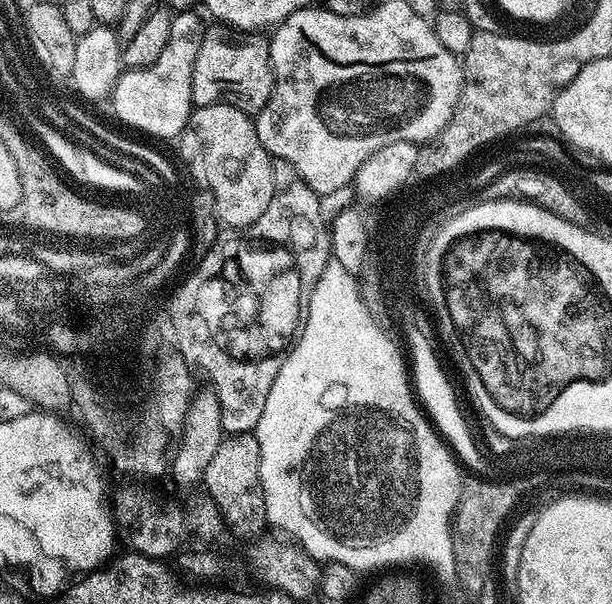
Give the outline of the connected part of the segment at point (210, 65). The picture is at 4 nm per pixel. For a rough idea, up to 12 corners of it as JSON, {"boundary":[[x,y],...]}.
{"boundary":[[205,29],[192,105],[259,112],[272,95],[263,33]]}

